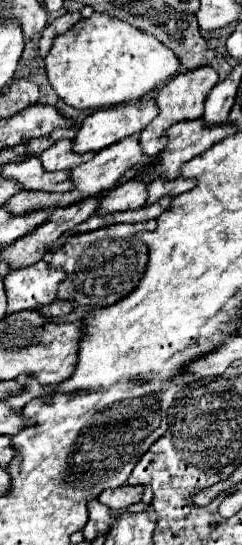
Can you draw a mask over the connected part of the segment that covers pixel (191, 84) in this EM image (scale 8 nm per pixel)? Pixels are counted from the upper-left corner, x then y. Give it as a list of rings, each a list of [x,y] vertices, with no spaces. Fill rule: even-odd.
[[[197,68],[197,70],[185,70],[185,74],[177,74],[175,78],[171,78],[155,96],[155,102],[157,102],[157,108],[159,108],[159,114],[157,118],[153,118],[153,122],[141,132],[139,136],[139,144],[143,148],[143,152],[149,156],[149,158],[155,158],[161,150],[163,150],[163,132],[167,128],[171,128],[173,124],[177,122],[183,122],[183,120],[197,120],[203,116],[203,102],[207,98],[207,94],[211,92],[211,88],[217,84],[217,72],[213,68]]]

